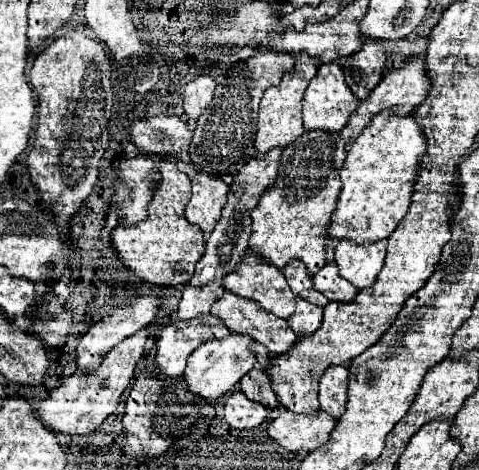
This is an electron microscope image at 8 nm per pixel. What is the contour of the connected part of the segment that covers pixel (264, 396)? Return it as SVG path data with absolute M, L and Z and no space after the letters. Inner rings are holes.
M252 369L250 373L246 373L238 385L238 389L242 393L246 393L248 399L252 401L260 401L264 407L278 407L278 399L276 399L276 393L272 391L272 387L266 383L264 385L264 373L258 371L258 369Z

